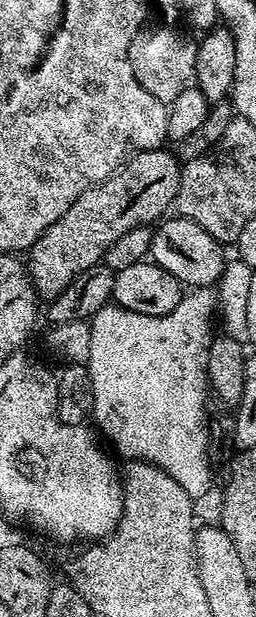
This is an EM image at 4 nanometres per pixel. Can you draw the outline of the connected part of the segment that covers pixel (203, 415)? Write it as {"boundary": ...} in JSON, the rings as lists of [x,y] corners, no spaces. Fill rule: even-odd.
{"boundary":[[[208,289],[191,290],[184,295],[181,302],[177,302],[177,306],[173,306],[173,310],[164,316],[150,316],[149,314],[137,314],[131,310],[120,308],[118,304],[112,302],[101,311],[92,316],[89,325],[91,329],[91,337],[89,338],[89,354],[86,365],[91,371],[91,381],[93,382],[93,420],[99,423],[98,431],[111,439],[110,447],[120,452],[126,459],[131,462],[142,462],[144,464],[156,464],[165,474],[169,474],[169,478],[173,478],[173,482],[177,482],[177,486],[181,486],[181,490],[185,490],[185,494],[189,494],[193,498],[203,496],[211,488],[211,460],[207,457],[207,396],[209,400],[209,385],[207,382],[207,351],[213,339],[213,331],[211,332],[211,315],[215,312],[215,296],[214,291]]]}

